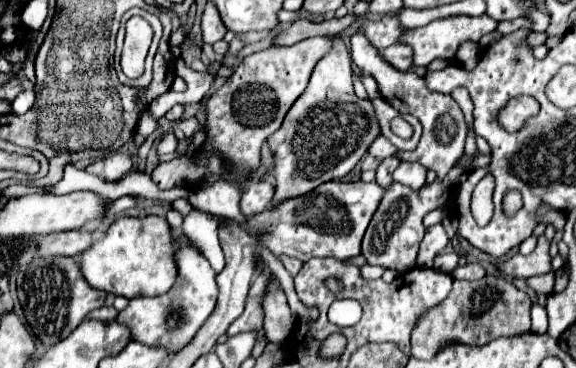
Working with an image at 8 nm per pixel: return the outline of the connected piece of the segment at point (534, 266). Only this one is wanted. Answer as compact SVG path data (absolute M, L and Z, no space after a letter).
M542 235L538 237L536 249L530 255L514 255L510 257L506 263L498 263L496 269L502 275L514 275L514 277L532 277L532 275L542 275L542 273L550 273L552 265L550 265L552 257L550 257L550 241Z

